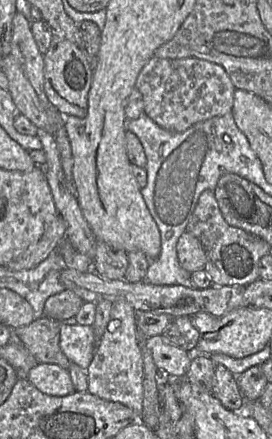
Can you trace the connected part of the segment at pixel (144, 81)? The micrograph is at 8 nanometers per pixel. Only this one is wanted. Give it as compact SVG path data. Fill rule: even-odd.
M152 56L141 69L136 83L144 104L144 114L160 127L171 132L184 132L192 125L232 111L235 87L225 69L197 58L163 59Z

